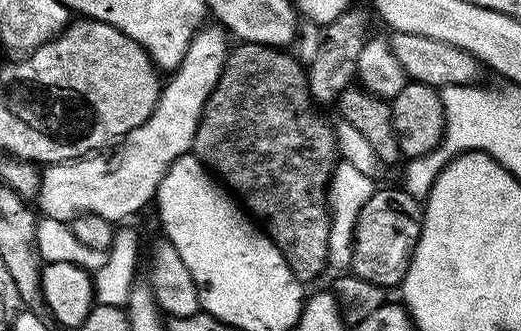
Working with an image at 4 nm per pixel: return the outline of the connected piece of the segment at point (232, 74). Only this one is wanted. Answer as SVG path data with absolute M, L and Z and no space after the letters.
M248 41L236 44L236 46L236 49L234 46L228 52L227 61L223 65L223 74L219 76L217 87L213 87L213 91L205 103L191 148L199 162L207 166L212 174L238 198L244 210L254 218L259 228L266 233L269 240L277 247L277 251L281 251L285 263L289 263L289 267L293 271L295 278L301 282L310 283L310 281L315 281L322 275L323 269L326 270L328 268L327 256L329 255L331 207L327 203L327 188L331 185L331 176L337 162L340 160L339 148L335 142L335 130L332 122L327 122L319 114L322 112L313 104L311 92L307 86L306 68L302 64L299 66L298 59L290 57L290 52L274 49L268 45L249 43Z

